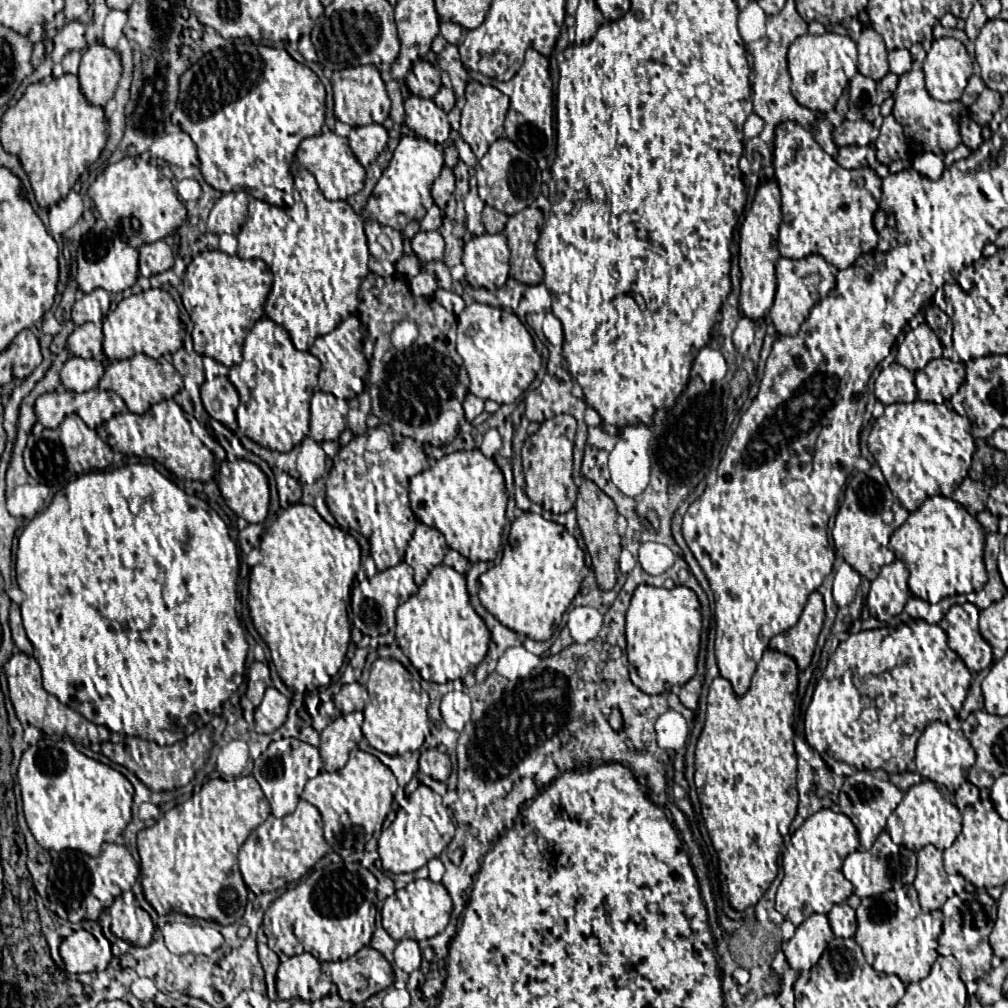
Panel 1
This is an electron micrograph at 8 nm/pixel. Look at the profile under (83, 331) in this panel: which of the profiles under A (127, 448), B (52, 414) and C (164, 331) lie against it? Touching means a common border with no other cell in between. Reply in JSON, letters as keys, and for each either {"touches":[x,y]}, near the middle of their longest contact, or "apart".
{"A":"apart","B":"apart","C":{"touches":[102,339]}}

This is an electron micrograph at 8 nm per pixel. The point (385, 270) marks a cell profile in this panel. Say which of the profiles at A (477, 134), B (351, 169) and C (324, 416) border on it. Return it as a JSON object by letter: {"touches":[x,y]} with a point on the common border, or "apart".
{"A":"apart","B":"apart","C":"apart"}

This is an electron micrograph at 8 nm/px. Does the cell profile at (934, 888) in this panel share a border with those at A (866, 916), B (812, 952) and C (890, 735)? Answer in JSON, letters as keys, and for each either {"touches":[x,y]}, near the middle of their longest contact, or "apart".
{"A":{"touches":[919,901]},"B":"apart","C":"apart"}

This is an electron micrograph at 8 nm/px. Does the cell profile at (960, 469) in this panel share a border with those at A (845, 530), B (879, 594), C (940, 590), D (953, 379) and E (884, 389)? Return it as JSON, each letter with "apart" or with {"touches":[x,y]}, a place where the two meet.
{"A":{"touches":[889,487]},"B":"apart","C":{"touches":[929,497]},"D":{"touches":[931,402]},"E":{"touches":[901,402]}}

